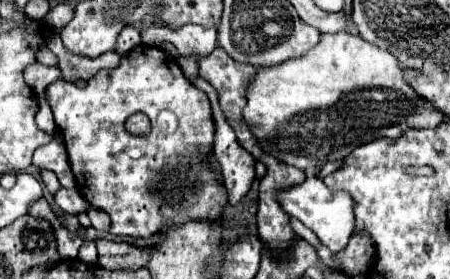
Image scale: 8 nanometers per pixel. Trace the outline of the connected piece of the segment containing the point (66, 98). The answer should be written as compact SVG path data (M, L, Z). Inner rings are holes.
M140 44L136 46L134 50L130 50L128 54L122 56L120 64L116 68L104 68L102 72L98 72L88 84L86 88L78 88L74 86L72 82L66 82L66 80L56 80L52 82L48 88L46 88L46 98L50 102L50 108L52 108L52 114L54 114L54 120L56 120L56 126L60 130L60 136L66 144L66 150L68 150L68 160L70 160L70 166L72 166L72 172L76 176L76 188L78 192L82 192L82 196L86 196L86 200L98 208L98 210L104 210L110 214L112 218L112 226L110 226L110 232L112 234L118 234L118 236L134 236L134 238L148 238L152 236L154 232L162 232L164 228L168 228L170 224L178 224L178 222L186 222L186 220L202 220L202 218L220 218L222 216L222 208L226 204L226 190L220 182L220 178L216 176L216 172L212 172L210 166L198 162L198 150L200 150L200 156L202 154L208 154L212 150L212 144L214 144L214 120L212 120L212 110L210 110L210 100L208 96L198 90L196 86L192 86L190 80L186 80L182 68L178 66L178 62L174 60L174 56L170 56L166 50L158 48L158 46L148 46L148 44ZM136 112L144 112L150 122L152 122L152 130L146 134L146 136L132 136L124 130L124 120Z

